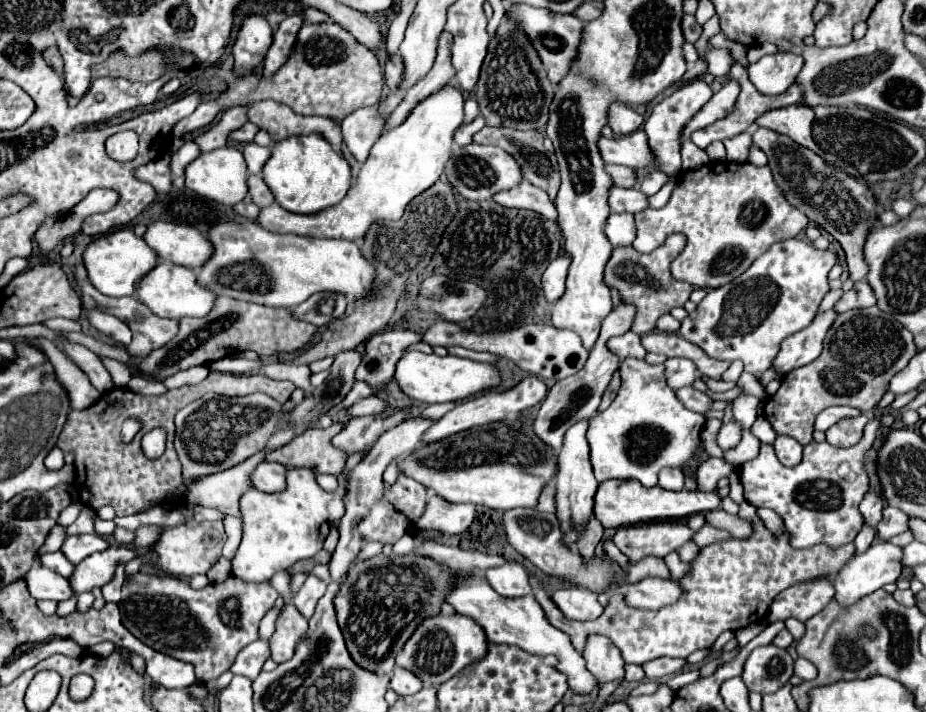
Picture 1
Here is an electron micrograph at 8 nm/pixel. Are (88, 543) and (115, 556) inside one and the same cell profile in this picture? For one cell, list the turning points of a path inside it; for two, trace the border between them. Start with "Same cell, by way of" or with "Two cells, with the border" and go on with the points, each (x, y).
Two cells, with the border (76, 565), (80, 564), (85, 558), (91, 557), (93, 554), (104, 552), (105, 550), (107, 550), (107, 548), (110, 548), (110, 546)

